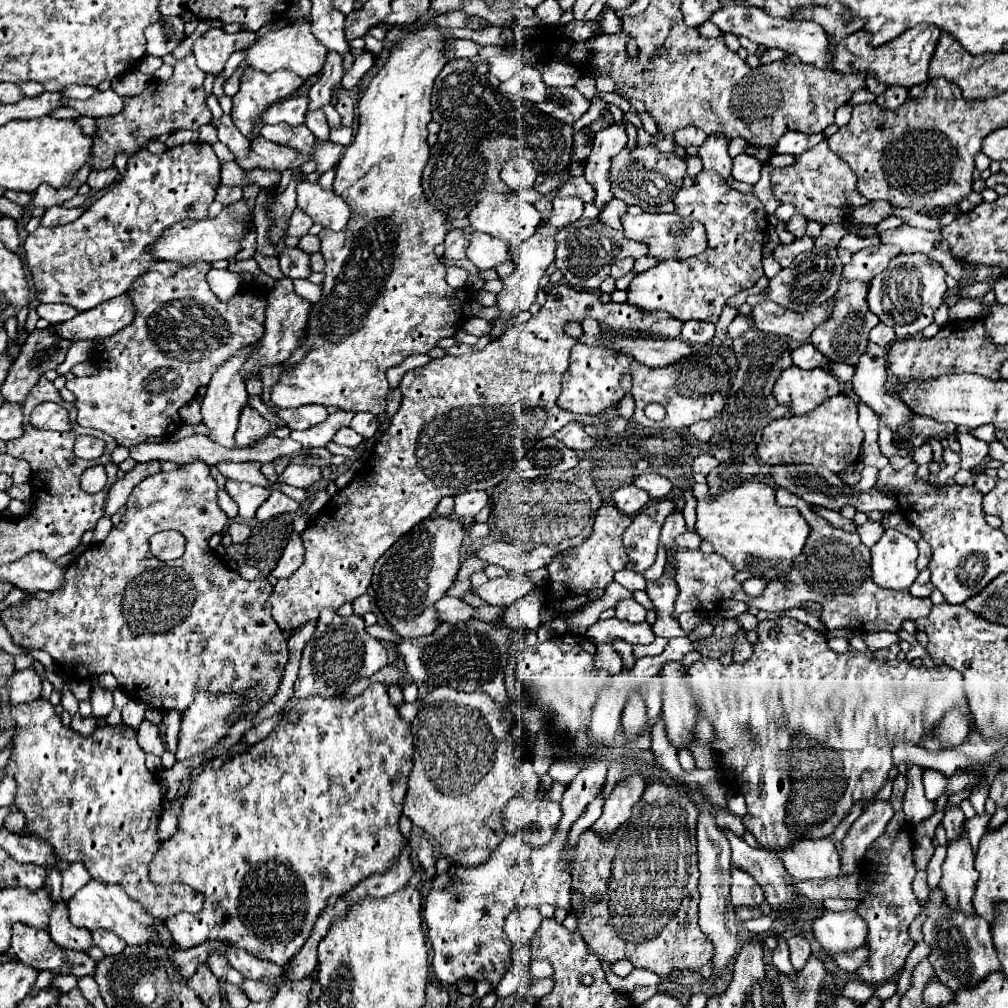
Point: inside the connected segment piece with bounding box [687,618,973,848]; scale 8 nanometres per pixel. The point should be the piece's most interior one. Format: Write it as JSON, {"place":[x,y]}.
{"place":[794,697]}

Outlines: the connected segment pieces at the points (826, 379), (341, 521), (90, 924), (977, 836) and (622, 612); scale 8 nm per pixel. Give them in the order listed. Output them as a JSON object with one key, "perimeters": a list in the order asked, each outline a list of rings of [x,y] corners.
{"perimeters":[[[[797,366],[787,368],[779,376],[777,388],[773,390],[777,402],[791,408],[795,416],[811,412],[839,392],[839,382],[827,368],[801,370]]],[[[555,284],[547,290],[547,302],[541,306],[539,314],[525,324],[517,324],[517,344],[513,344],[513,340],[505,340],[503,334],[501,338],[489,342],[481,352],[443,356],[431,360],[423,368],[407,372],[399,384],[403,402],[391,418],[389,430],[377,440],[373,454],[367,458],[365,466],[355,474],[355,478],[343,490],[339,490],[301,532],[305,562],[291,578],[279,580],[269,596],[271,616],[287,638],[309,622],[317,624],[321,608],[337,612],[345,602],[353,602],[365,594],[371,584],[375,562],[417,522],[433,516],[435,506],[443,496],[457,496],[461,492],[497,486],[509,476],[523,450],[533,448],[539,438],[553,436],[569,422],[579,422],[583,426],[601,426],[607,422],[607,414],[577,416],[561,410],[555,404],[561,376],[567,370],[567,356],[577,342],[565,334],[565,324],[569,320],[583,322],[585,316],[595,318],[603,328],[617,328],[617,332],[649,332],[669,338],[677,338],[683,326],[683,322],[673,318],[669,312],[645,312],[627,302],[601,304],[593,292],[577,292],[565,284]]],[[[91,880],[67,902],[67,908],[69,908],[69,920],[75,926],[87,928],[87,930],[105,928],[109,932],[115,932],[119,938],[123,938],[127,946],[149,944],[151,942],[151,930],[153,930],[157,934],[157,938],[155,938],[157,944],[161,944],[163,948],[175,948],[173,938],[169,936],[169,930],[165,928],[163,920],[149,916],[147,910],[137,900],[131,900],[129,896],[125,896],[123,888],[107,886],[107,884],[101,884],[99,880]]],[[[981,814],[981,816],[975,816],[975,818],[971,818],[971,820],[965,820],[965,832],[967,832],[969,844],[971,844],[971,848],[973,848],[973,854],[977,854],[979,840],[981,840],[981,836],[987,832],[989,820],[991,820],[989,814]]],[[[633,598],[629,600],[621,600],[617,604],[617,618],[619,620],[627,620],[627,622],[645,622],[645,616],[647,616],[647,610],[637,604]]]]}

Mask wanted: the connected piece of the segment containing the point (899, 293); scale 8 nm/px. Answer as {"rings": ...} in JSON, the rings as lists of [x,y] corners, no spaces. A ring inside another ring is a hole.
{"rings":[[[901,254],[889,262],[889,268],[885,272],[877,274],[871,280],[869,308],[873,308],[885,326],[891,326],[895,330],[897,340],[907,340],[907,336],[915,336],[933,322],[933,314],[941,306],[945,290],[945,270],[939,264],[925,260],[921,254]]]}

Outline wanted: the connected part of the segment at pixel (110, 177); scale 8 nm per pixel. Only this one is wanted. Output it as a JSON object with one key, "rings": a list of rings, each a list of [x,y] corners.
{"rings":[[[109,168],[109,170],[105,170],[105,172],[91,172],[89,174],[89,180],[87,180],[87,184],[89,184],[89,188],[91,190],[103,190],[103,188],[109,188],[115,180],[117,180],[117,170],[115,168]]]}

